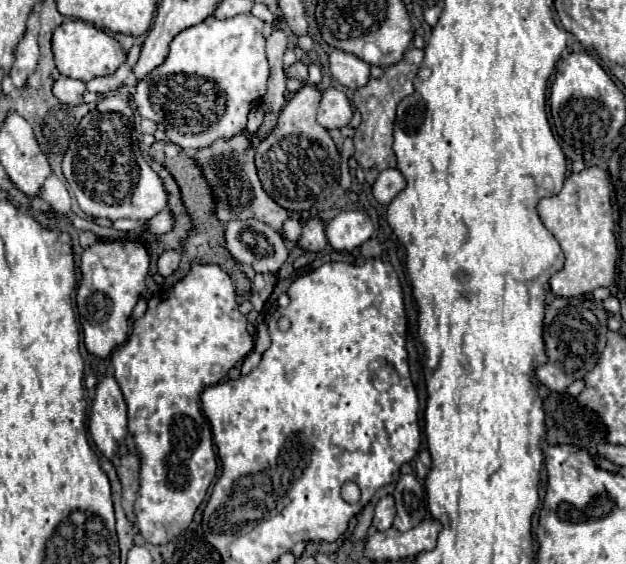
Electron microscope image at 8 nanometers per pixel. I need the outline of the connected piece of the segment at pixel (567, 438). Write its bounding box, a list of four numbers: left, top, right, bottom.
[544,393,608,455]

